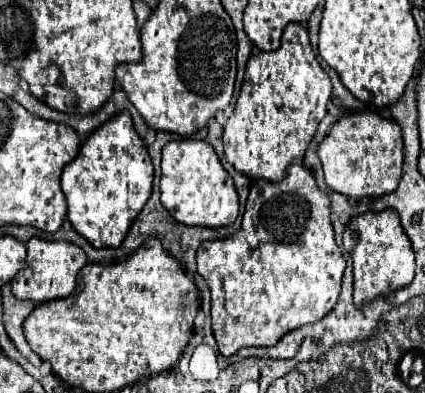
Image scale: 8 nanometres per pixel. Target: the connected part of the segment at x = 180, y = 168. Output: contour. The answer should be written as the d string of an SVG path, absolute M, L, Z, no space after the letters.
M188 139L188 141L168 141L162 149L162 179L160 179L160 201L172 217L184 225L202 227L226 227L238 217L238 193L228 171L220 165L220 159L208 141Z

